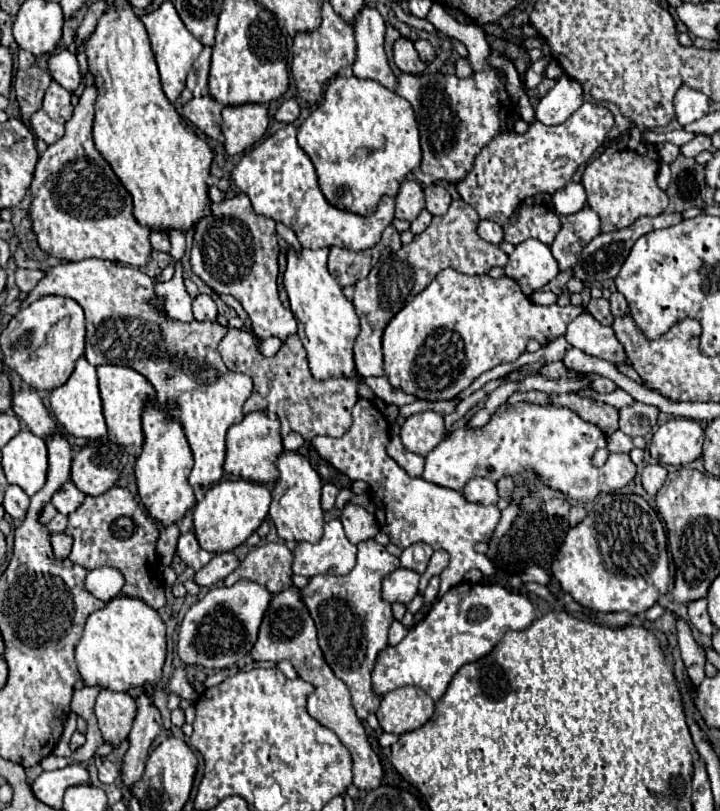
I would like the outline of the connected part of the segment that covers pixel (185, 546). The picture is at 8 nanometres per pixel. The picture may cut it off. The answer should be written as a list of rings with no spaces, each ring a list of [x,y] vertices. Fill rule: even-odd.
[[[188,531],[186,535],[180,537],[178,541],[178,555],[182,557],[182,561],[192,567],[194,571],[200,571],[216,553],[208,553],[204,549],[200,549],[194,531]]]

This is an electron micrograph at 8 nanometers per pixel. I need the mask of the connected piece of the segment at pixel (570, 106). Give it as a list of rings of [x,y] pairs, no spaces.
[[[562,75],[558,83],[540,99],[536,107],[536,119],[544,125],[564,123],[580,105],[584,103],[584,91],[578,81],[568,75]]]

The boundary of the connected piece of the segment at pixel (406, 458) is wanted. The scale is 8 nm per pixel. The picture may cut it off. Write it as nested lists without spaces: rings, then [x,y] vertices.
[[[398,435],[390,439],[386,451],[388,451],[388,455],[390,455],[408,475],[412,475],[412,477],[420,477],[420,475],[422,475],[422,471],[424,471],[424,457],[420,457],[420,455],[408,451],[408,449],[402,445],[402,441],[400,441]]]

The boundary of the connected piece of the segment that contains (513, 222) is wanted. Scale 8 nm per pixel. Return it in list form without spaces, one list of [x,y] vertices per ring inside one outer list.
[[[550,205],[522,207],[504,227],[506,241],[518,245],[530,237],[540,239],[546,245],[552,245],[556,233],[560,231],[560,217],[552,211]]]

